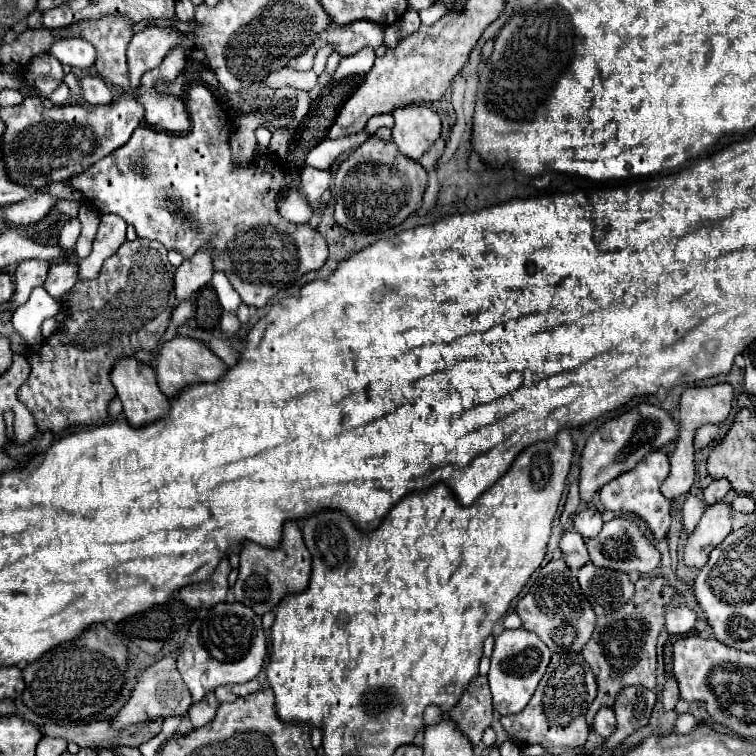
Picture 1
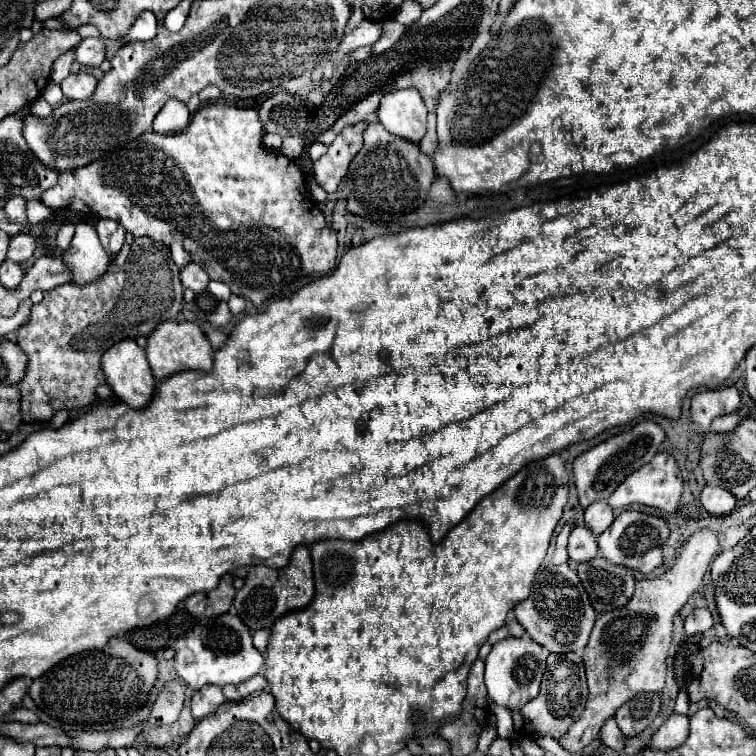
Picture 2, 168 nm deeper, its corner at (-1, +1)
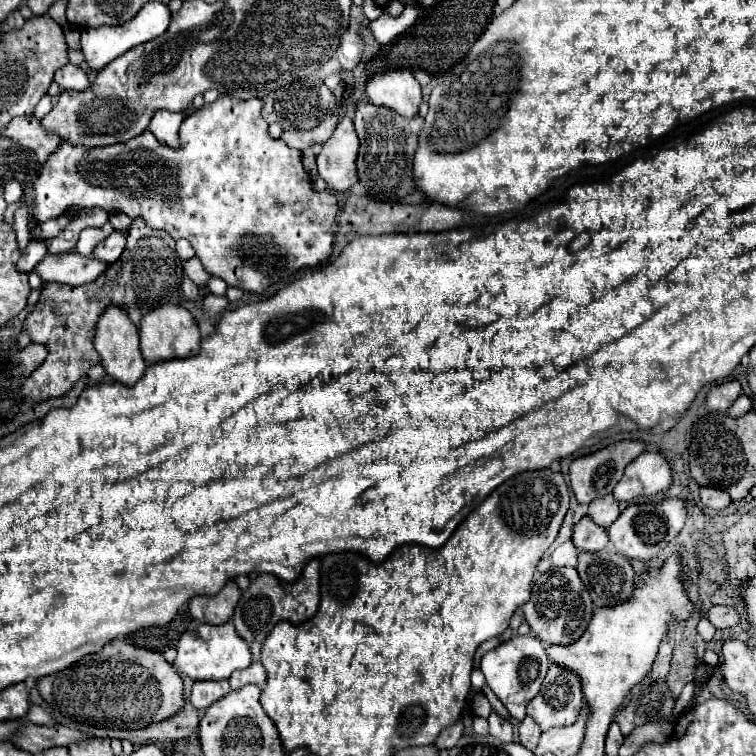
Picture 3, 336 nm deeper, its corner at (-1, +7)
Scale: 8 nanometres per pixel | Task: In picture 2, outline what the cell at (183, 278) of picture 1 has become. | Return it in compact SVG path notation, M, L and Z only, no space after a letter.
M191 262L191 264L181 268L181 284L185 288L191 288L195 294L199 294L199 292L203 292L207 288L209 276L207 276L207 272L199 264Z

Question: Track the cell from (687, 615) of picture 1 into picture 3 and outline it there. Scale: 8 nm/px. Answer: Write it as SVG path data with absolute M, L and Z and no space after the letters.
M711 606L709 612L707 612L707 620L719 628L719 630L725 630L725 628L731 628L735 624L739 624L741 616L731 608L731 606Z

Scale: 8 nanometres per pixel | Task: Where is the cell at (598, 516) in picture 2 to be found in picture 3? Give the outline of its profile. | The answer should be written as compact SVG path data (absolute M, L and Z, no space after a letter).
M605 496L603 500L593 500L589 504L589 516L593 518L595 524L609 528L611 522L619 516L619 504L613 496Z

